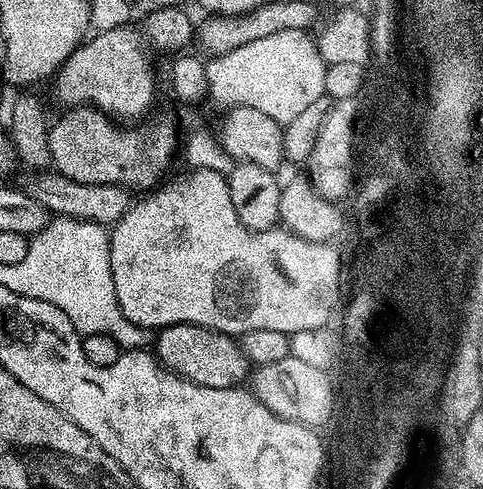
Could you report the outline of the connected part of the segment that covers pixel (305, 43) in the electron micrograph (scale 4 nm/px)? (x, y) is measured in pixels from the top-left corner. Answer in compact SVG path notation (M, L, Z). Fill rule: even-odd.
M282 30L282 34L269 34L267 38L246 42L246 46L238 46L238 50L230 50L224 56L212 56L206 64L210 100L222 110L242 106L250 106L250 110L262 110L262 114L274 118L282 126L298 118L306 106L322 99L326 86L328 64L319 52L317 41L308 35L307 31Z

